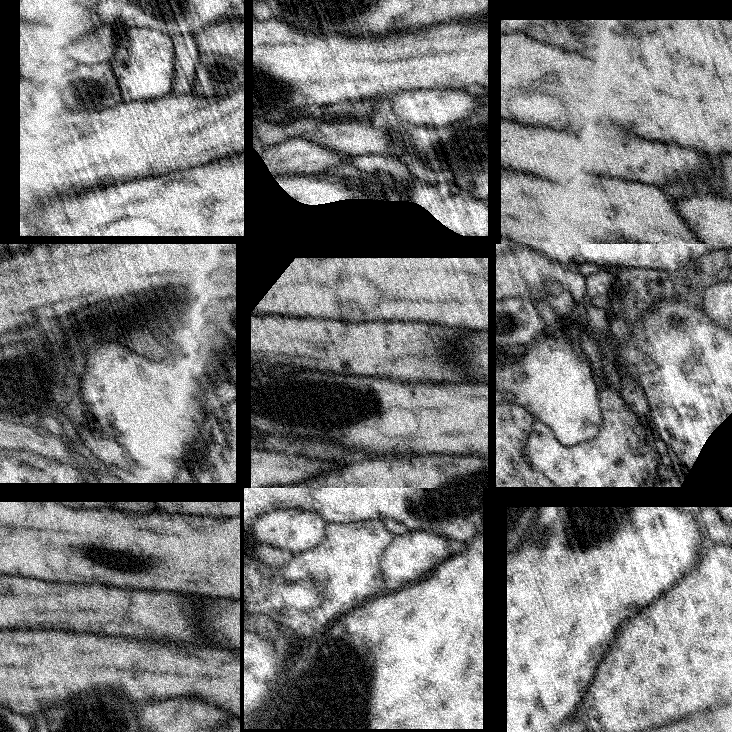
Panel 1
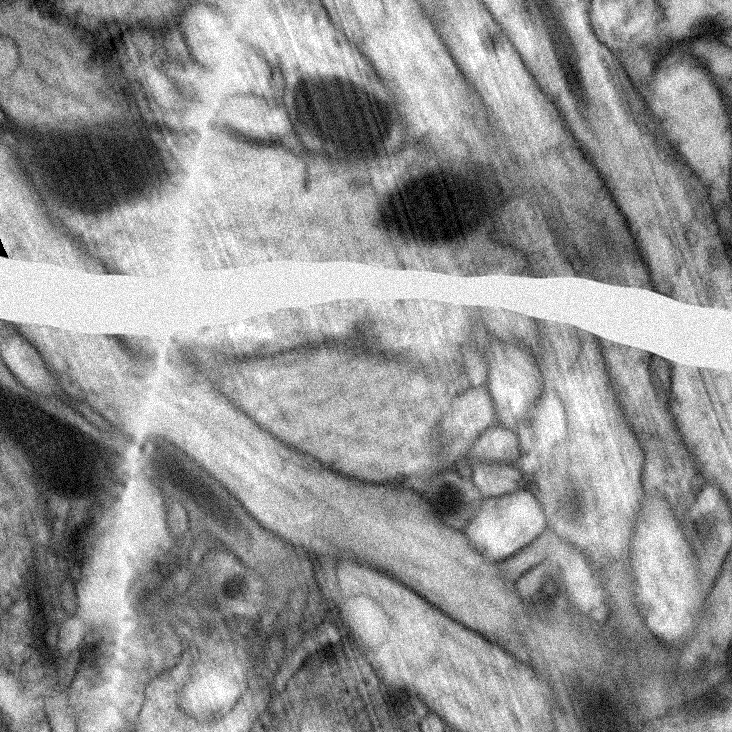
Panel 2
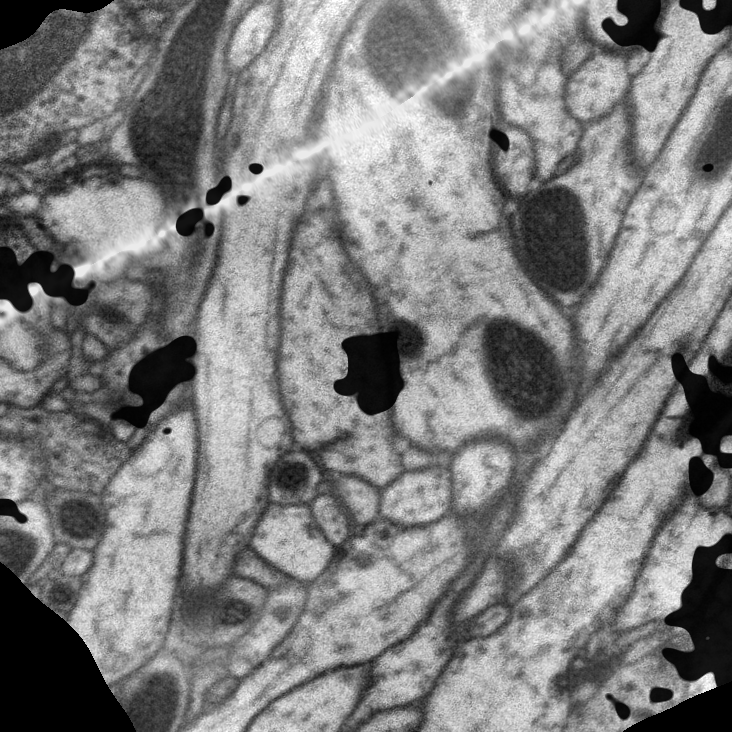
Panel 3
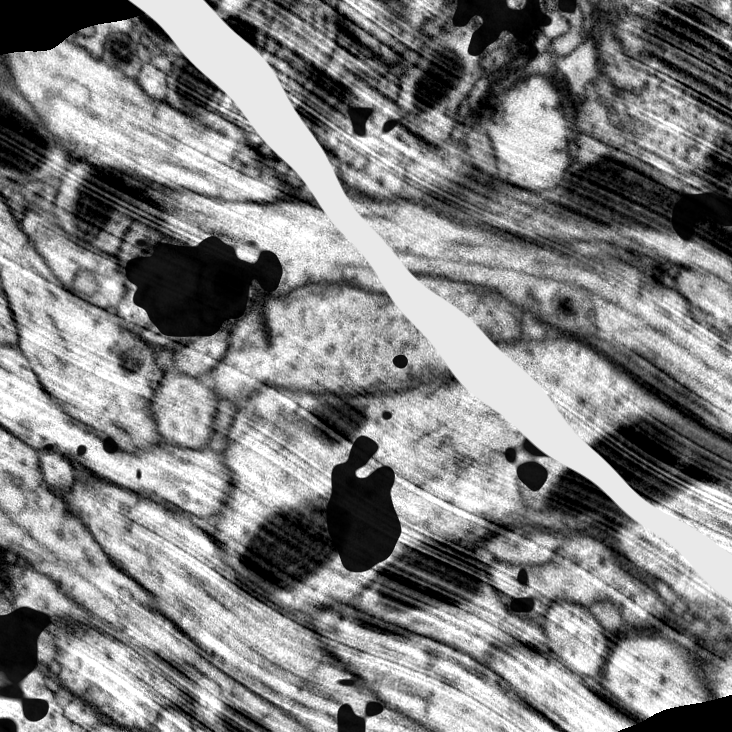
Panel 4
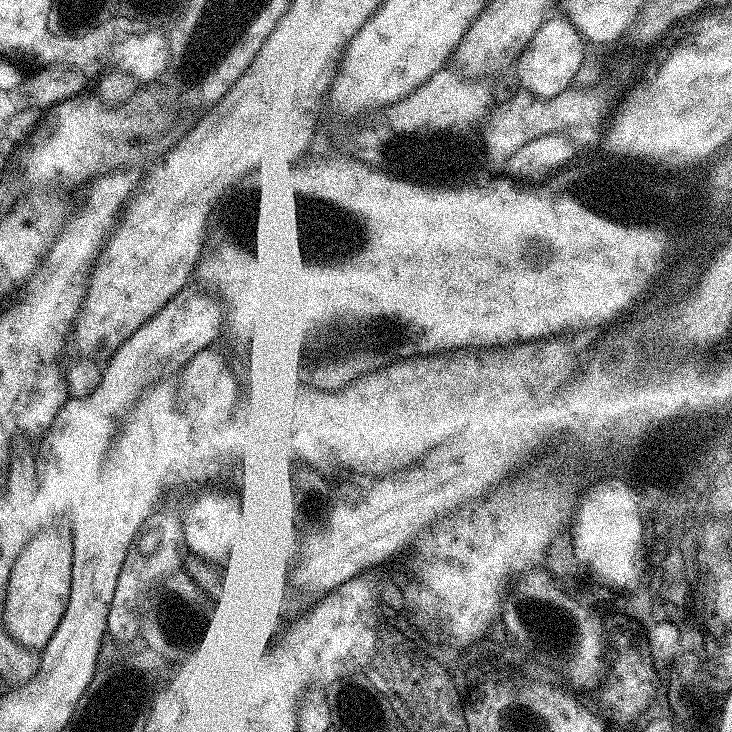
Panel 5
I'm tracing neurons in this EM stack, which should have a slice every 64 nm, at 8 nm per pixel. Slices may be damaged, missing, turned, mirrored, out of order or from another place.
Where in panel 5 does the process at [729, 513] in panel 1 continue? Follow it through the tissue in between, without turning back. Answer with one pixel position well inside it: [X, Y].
[203, 389]

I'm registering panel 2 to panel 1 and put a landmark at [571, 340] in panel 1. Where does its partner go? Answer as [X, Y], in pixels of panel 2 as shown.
[264, 648]

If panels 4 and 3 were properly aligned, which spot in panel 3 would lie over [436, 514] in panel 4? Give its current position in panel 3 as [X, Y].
[484, 238]

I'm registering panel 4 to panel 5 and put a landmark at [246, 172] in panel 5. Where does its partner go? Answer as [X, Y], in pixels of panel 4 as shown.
[268, 614]

